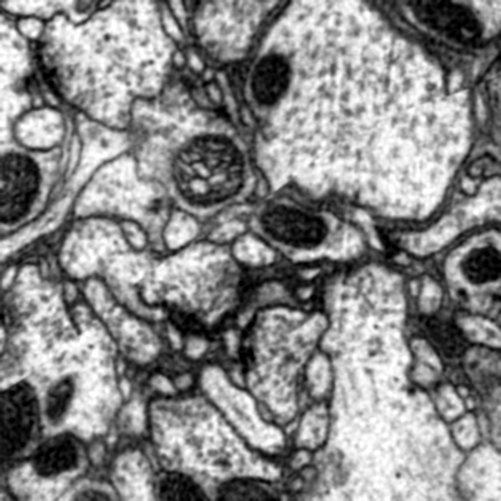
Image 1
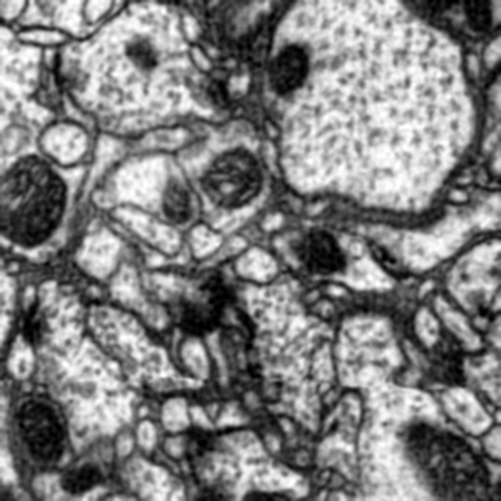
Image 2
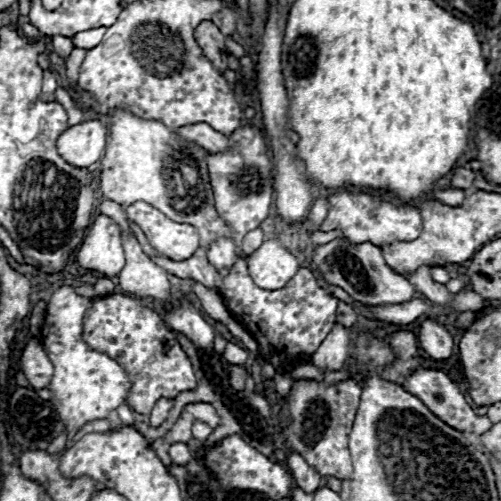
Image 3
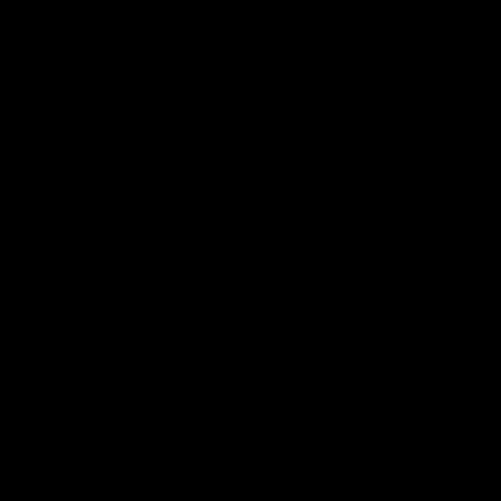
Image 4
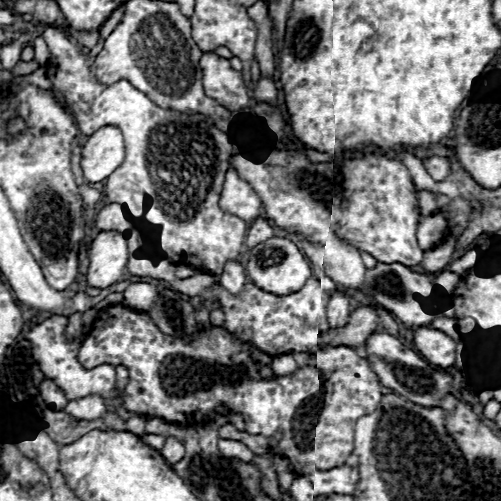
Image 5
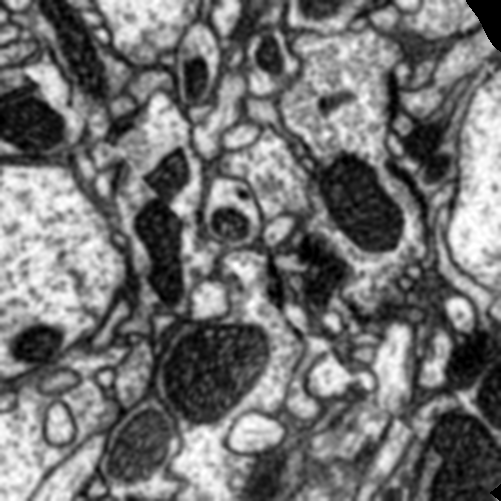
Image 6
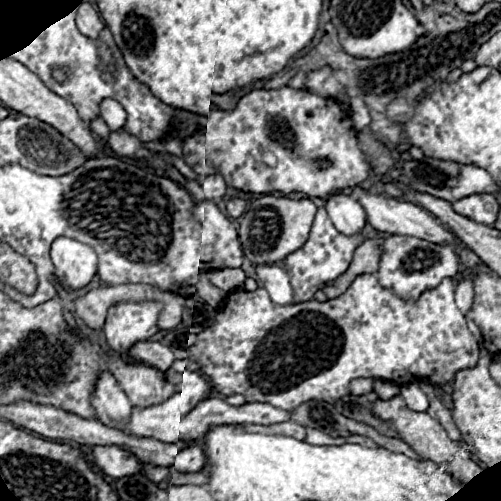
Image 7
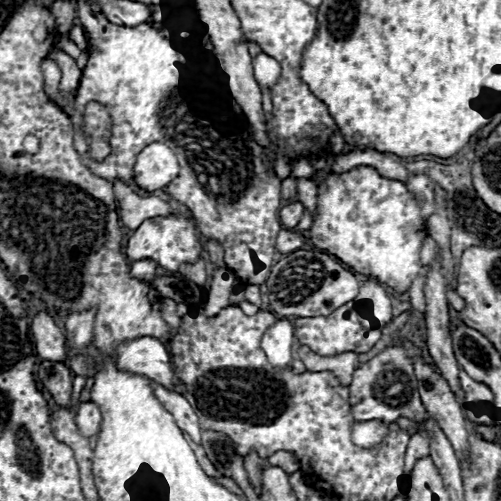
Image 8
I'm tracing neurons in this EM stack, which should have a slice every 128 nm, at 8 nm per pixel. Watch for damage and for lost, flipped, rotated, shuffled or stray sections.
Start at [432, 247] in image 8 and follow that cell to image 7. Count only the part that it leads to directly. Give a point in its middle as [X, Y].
[361, 118]

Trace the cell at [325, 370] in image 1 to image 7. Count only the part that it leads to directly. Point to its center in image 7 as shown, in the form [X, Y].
[346, 212]

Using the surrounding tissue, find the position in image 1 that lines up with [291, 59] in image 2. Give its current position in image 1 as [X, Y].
[279, 55]

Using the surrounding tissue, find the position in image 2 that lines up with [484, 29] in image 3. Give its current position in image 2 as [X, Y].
[474, 29]

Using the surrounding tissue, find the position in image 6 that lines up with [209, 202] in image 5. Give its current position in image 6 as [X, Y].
[237, 321]

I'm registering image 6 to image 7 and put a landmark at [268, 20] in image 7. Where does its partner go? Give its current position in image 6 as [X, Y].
[45, 225]

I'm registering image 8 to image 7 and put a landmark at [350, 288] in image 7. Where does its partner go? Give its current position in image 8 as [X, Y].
[328, 377]

